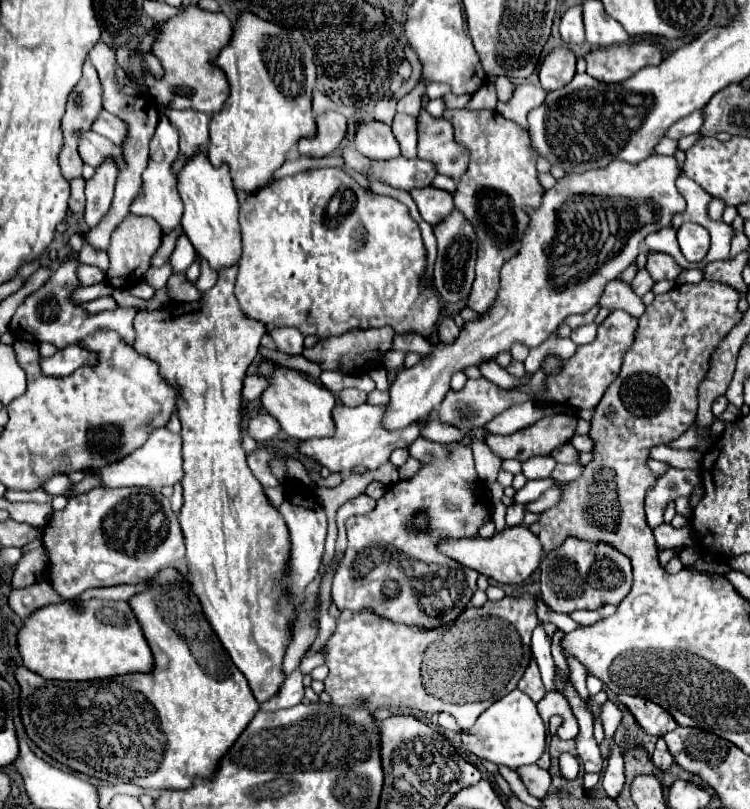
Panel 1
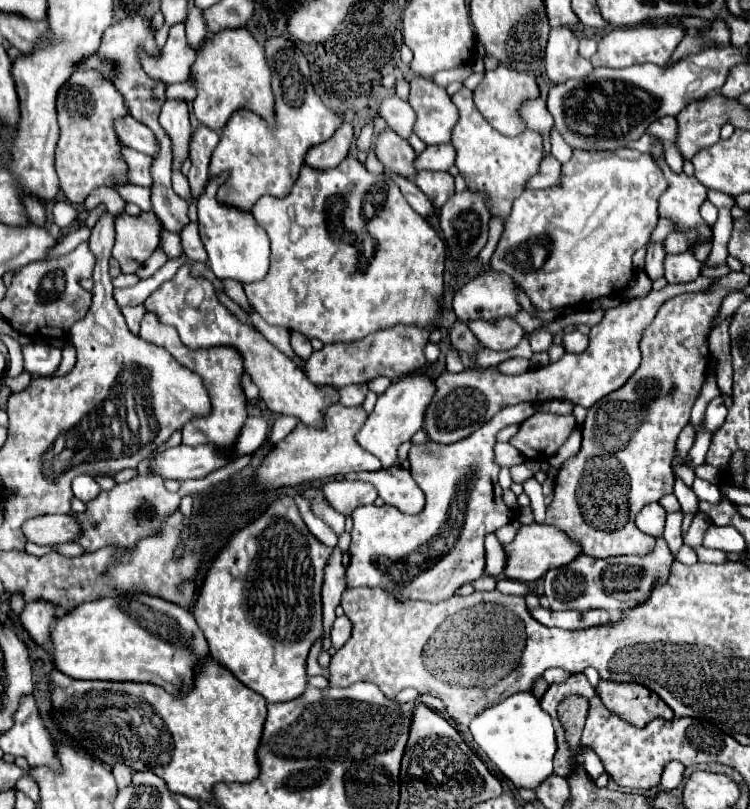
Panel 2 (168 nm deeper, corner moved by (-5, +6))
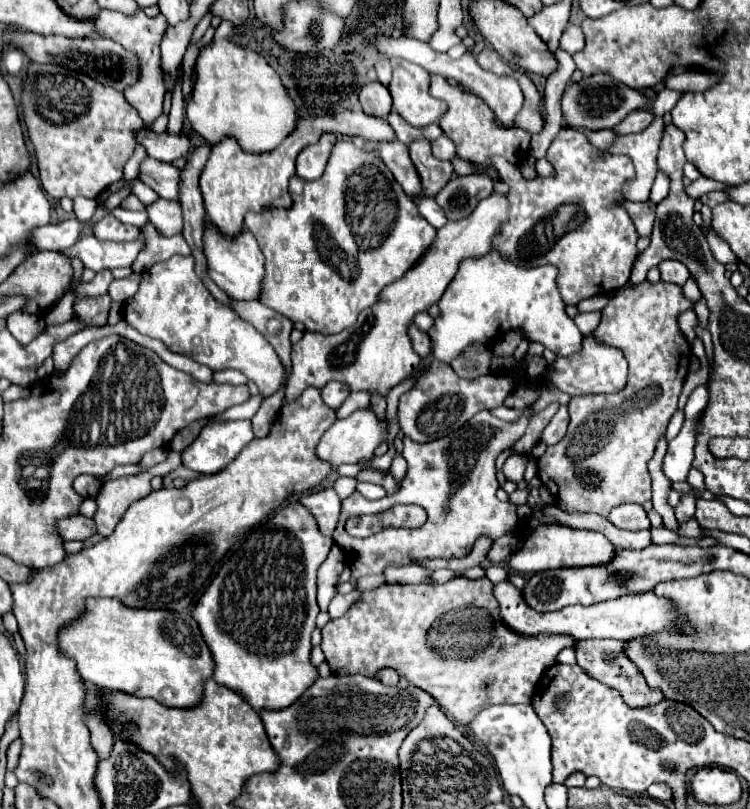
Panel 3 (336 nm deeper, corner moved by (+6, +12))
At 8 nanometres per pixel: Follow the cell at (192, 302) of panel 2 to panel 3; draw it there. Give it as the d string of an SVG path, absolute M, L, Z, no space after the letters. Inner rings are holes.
M172 256L144 272L140 290L126 302L124 318L138 332L162 340L170 350L192 356L212 370L238 370L252 380L262 398L286 388L288 372L270 342L234 310L220 304L194 272L192 256Z

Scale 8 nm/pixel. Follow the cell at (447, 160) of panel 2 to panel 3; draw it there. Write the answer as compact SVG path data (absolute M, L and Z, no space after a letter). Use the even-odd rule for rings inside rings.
M440 136L438 140L432 142L432 154L438 160L452 160L456 156L456 148L454 148L452 140L448 140L446 136Z

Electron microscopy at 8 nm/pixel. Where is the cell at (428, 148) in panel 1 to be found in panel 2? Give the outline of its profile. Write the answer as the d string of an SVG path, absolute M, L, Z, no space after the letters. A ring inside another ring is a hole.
M413 76L409 80L409 104L417 114L415 134L425 144L443 144L449 142L451 130L459 120L455 104L447 96L445 88L437 86L431 78Z

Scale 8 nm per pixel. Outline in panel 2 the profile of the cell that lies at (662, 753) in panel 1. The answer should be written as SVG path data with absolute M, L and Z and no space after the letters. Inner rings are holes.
M671 762L671 766L669 766L667 770L663 770L663 776L661 776L661 788L663 788L663 790L679 788L681 782L683 782L683 772L685 772L685 766L683 766L683 764Z

